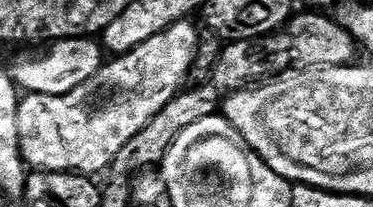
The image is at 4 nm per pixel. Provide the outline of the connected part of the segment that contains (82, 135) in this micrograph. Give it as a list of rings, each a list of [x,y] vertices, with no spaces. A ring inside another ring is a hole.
[[[191,21],[169,25],[169,29],[157,33],[157,37],[149,37],[149,41],[137,45],[137,49],[104,62],[103,68],[93,77],[89,77],[89,81],[85,81],[85,85],[77,85],[77,89],[73,89],[64,95],[26,94],[20,100],[18,107],[20,151],[26,166],[36,171],[69,171],[88,177],[98,176],[98,171],[106,172],[110,168],[112,161],[117,157],[117,153],[121,153],[121,149],[125,149],[125,145],[129,145],[129,141],[133,141],[133,137],[137,137],[137,133],[141,133],[141,129],[145,129],[145,125],[149,125],[149,121],[153,121],[153,117],[157,117],[157,113],[161,113],[161,109],[165,109],[165,105],[169,105],[169,101],[173,101],[173,97],[188,86],[187,78],[191,75],[191,66],[194,65],[195,58],[199,55],[200,28],[196,27],[191,24]],[[103,89],[109,91],[109,105],[103,99],[103,95],[107,95],[107,93],[103,93]]]

